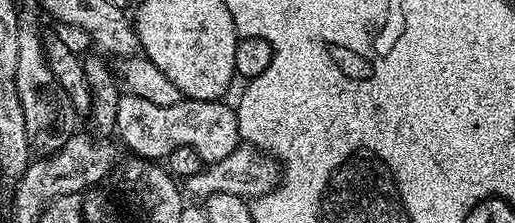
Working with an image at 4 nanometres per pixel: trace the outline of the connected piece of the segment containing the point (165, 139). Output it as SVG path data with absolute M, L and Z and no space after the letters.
M123 94L120 95L117 106L115 132L117 136L120 136L118 139L124 145L127 143L135 151L132 153L136 157L152 162L162 161L173 150L177 150L177 146L193 146L193 150L197 150L197 154L201 154L204 162L216 164L221 158L233 154L233 150L240 147L241 144L235 108L232 105L227 105L227 102L223 100L188 100L183 98L173 106L157 106L153 102L145 102L145 98L140 96Z

